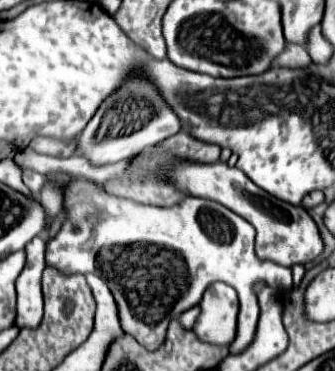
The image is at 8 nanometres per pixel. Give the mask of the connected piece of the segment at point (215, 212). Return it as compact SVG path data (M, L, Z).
M72 179L64 191L64 205L68 209L68 221L62 225L62 231L47 242L46 265L62 269L62 273L66 275L70 273L102 275L118 305L118 317L122 329L134 335L136 341L146 349L158 349L158 345L164 343L168 323L176 319L180 313L198 305L202 293L210 283L222 281L232 285L240 297L238 333L234 343L230 345L230 353L236 355L244 351L256 335L258 299L254 287L260 281L264 281L268 287L280 293L292 289L292 271L274 261L260 261L255 253L254 227L246 219L234 215L230 209L226 209L216 201L186 197L182 203L174 207L152 207L152 205L142 205L130 199L108 195L88 179Z

